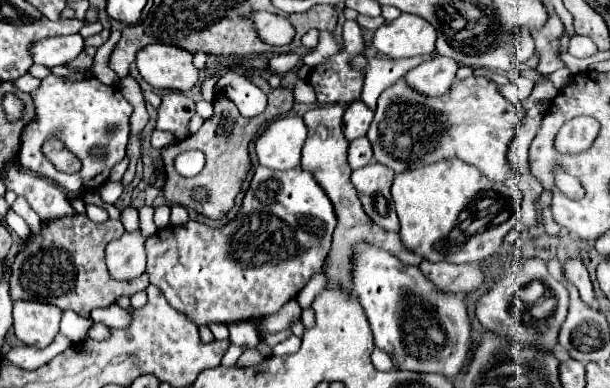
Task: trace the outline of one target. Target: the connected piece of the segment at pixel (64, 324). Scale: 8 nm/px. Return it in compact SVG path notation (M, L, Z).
M64 310L62 322L60 322L60 334L76 344L76 342L82 342L88 338L88 330L92 324L94 324L92 318L82 318L72 310Z

